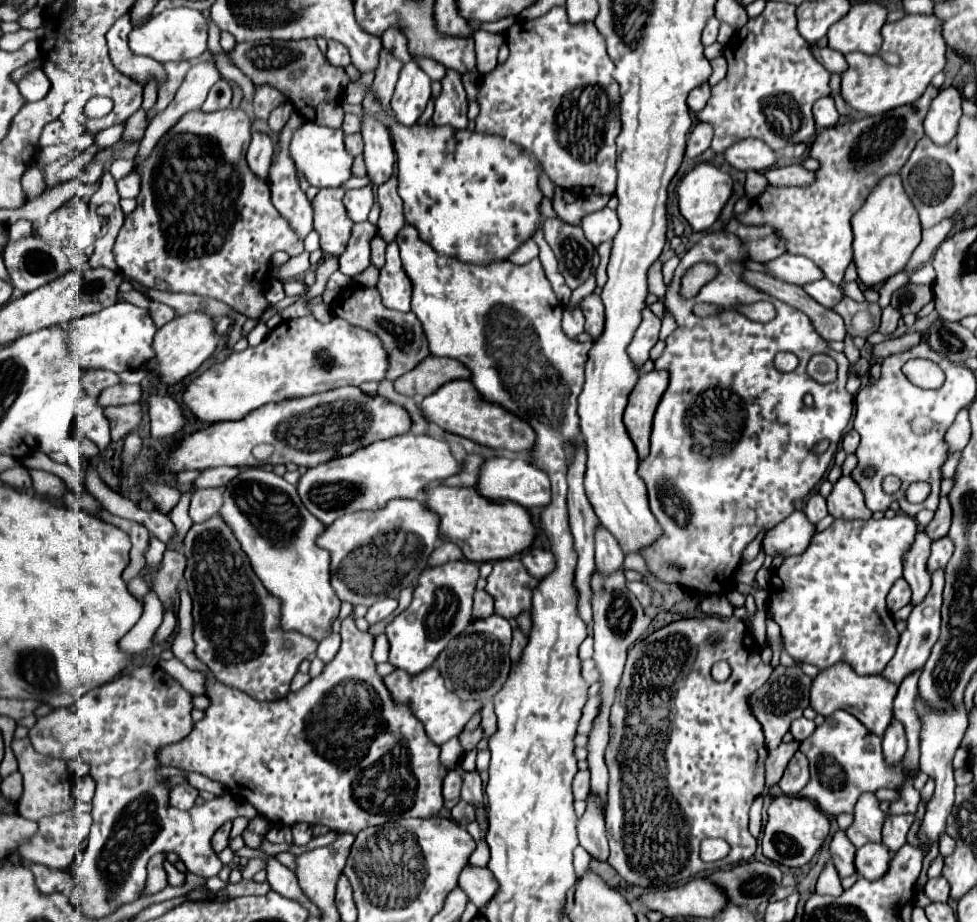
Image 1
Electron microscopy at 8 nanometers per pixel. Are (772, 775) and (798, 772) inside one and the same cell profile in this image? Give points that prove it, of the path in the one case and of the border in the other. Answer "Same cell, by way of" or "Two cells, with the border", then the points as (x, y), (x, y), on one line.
Two cells, with the border (778, 784), (790, 759), (799, 750)

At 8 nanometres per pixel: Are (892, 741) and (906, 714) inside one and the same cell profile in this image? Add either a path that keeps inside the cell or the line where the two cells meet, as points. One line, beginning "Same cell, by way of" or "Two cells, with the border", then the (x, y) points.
Two cells, with the border (893, 718), (896, 718), (898, 719), (898, 721), (901, 721), (904, 724), (906, 730), (907, 751), (904, 755), (903, 760)

